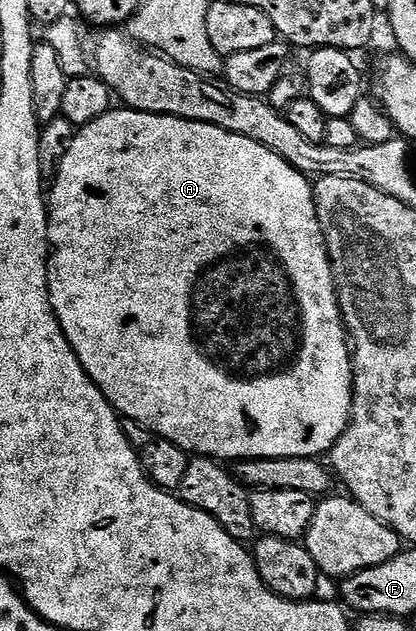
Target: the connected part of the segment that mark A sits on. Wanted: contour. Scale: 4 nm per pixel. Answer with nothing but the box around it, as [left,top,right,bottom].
[46,124,355,460]

